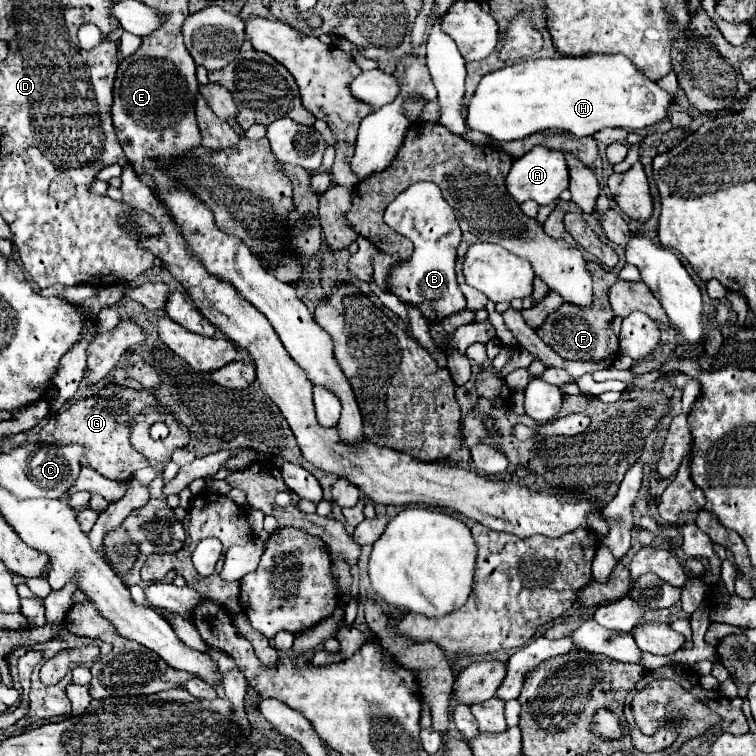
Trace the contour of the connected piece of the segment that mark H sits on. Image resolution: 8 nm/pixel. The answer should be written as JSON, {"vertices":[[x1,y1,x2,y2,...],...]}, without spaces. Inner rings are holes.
{"vertices":[[588,55,588,57,554,57,554,59,532,59,486,73,476,93,468,103,468,127,486,133,498,143,524,139,532,133,556,129,568,131,576,137,594,135,604,127,622,127,638,131,654,125,666,117,672,97,662,91,654,81,644,77,624,55]]}

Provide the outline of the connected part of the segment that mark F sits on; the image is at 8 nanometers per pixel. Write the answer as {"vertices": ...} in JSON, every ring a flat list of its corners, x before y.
{"vertices":[[588,263,588,269,592,271,592,277,596,279,594,295,602,295,602,299,596,299,590,309,580,309,570,303,564,303,564,305,560,305,558,311,548,315,548,319,542,327,536,329,536,333,548,347,552,347,560,357,572,359,572,361,604,361,610,357,610,345,618,345,618,339,612,331,614,313,608,303,608,289,612,283,616,283,618,277,614,273,602,269,596,263]]}

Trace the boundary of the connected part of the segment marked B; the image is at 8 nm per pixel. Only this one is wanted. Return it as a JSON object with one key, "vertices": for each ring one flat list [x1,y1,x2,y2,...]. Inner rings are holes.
{"vertices":[[422,181,402,191,384,213,384,221,396,231,406,233,414,243,414,253,408,261,402,261,388,277,388,289,400,297,400,301,416,305,430,323,440,323,444,317,466,309,466,299,456,283,456,251,462,241,462,231,452,205,444,199,440,187]]}

